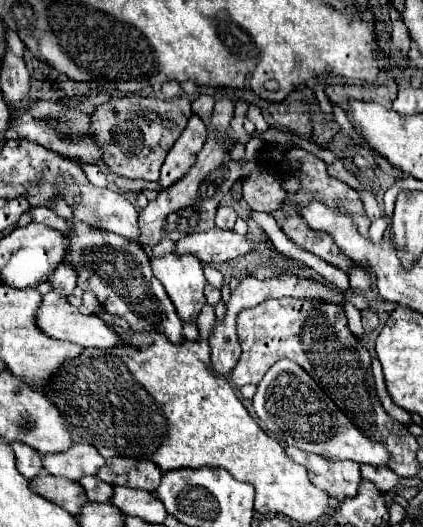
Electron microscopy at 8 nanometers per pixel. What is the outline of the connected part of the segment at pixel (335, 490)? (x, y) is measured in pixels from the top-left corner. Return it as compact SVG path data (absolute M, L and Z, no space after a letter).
M287 446L285 450L293 462L307 468L309 480L317 488L325 490L329 496L333 496L337 500L345 500L345 498L353 498L357 494L357 488L361 484L359 464L355 464L351 460L343 460L343 462L323 460L321 456L307 454L293 446Z

